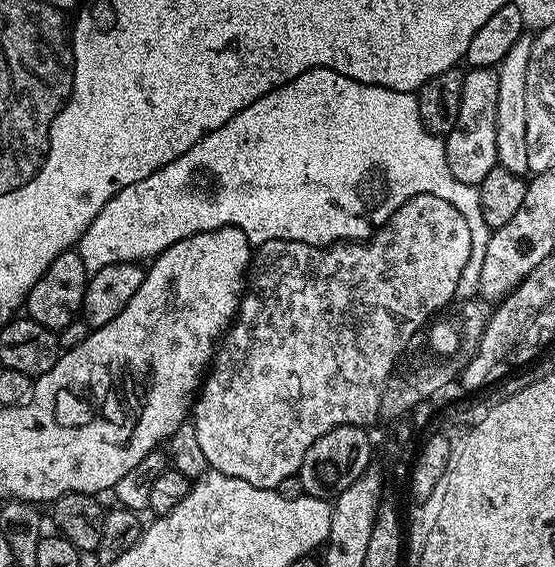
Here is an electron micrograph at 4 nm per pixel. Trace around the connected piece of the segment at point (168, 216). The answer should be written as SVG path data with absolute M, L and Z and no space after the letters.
M313 68L309 72L289 80L285 85L270 90L265 96L253 100L253 104L249 104L249 108L237 112L237 116L233 116L225 124L221 124L221 128L206 134L202 140L189 148L189 152L185 152L174 158L169 164L159 167L157 172L153 172L153 176L145 176L145 180L137 180L137 184L129 184L129 188L121 188L121 192L117 192L117 196L113 196L113 200L109 200L105 204L105 208L101 208L101 212L97 212L93 224L89 224L89 228L80 236L77 249L87 271L94 272L101 268L109 268L109 264L142 263L143 258L154 259L156 256L164 254L173 244L177 244L189 236L209 234L227 227L235 227L241 231L247 237L248 242L252 244L269 240L293 240L294 242L304 242L310 246L331 248L342 243L344 241L342 238L349 238L345 240L370 239L373 228L386 226L392 216L406 202L422 194L436 197L437 200L445 200L453 208L457 208L457 212L461 212L461 216L469 224L471 251L469 260L461 272L461 284L457 288L455 298L459 300L474 299L479 294L481 264L485 260L485 248L491 239L492 230L485 224L485 216L481 216L481 200L478 189L469 184L461 184L461 180L457 180L453 176L453 172L449 172L449 160L445 156L445 141L440 135L431 133L427 125L423 123L418 97L414 93L406 94L373 84L361 84L357 80L353 80L349 76L341 76L341 72L333 72L329 68Z

